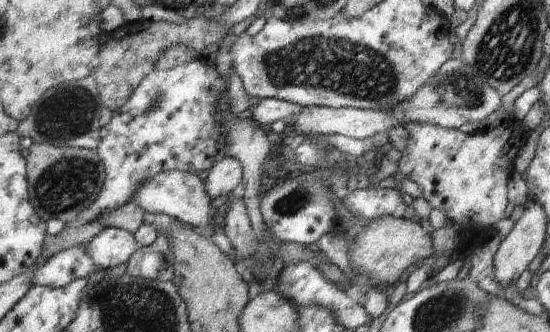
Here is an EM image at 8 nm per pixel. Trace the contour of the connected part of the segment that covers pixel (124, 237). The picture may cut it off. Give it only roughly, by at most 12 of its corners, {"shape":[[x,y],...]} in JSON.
{"shape":[[107,227],[85,246],[105,270],[139,248],[134,235]]}

